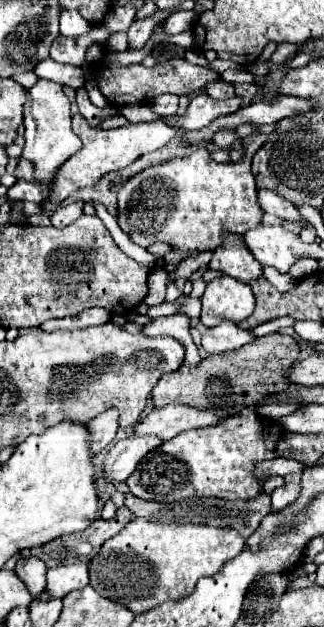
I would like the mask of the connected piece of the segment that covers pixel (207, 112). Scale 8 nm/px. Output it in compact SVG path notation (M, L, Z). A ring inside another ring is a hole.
M197 93L197 95L193 95L187 113L183 117L179 117L179 125L189 131L195 131L195 129L207 127L213 119L217 119L221 115L235 113L239 107L241 107L241 99L237 99L237 97L233 97L229 101L217 101L217 99L211 99L207 93Z

